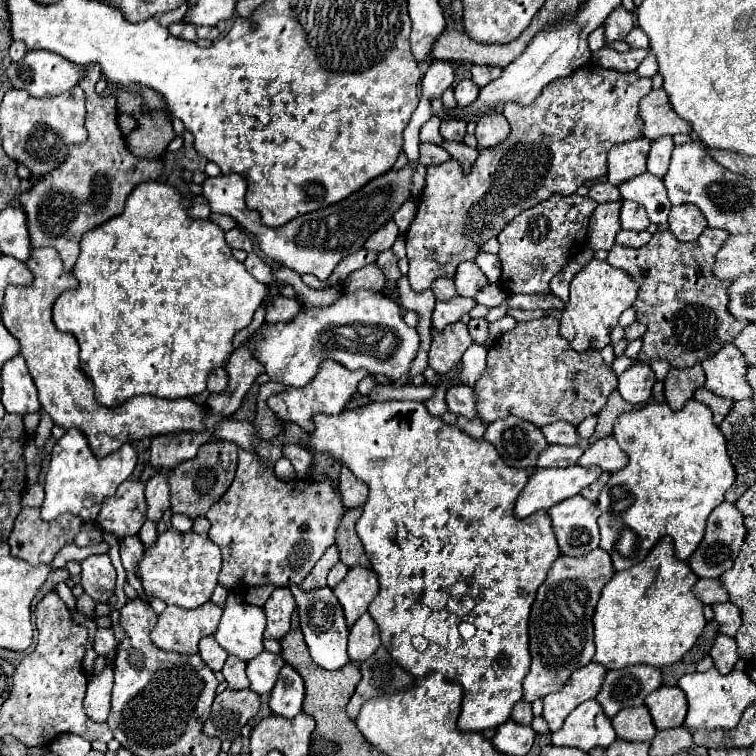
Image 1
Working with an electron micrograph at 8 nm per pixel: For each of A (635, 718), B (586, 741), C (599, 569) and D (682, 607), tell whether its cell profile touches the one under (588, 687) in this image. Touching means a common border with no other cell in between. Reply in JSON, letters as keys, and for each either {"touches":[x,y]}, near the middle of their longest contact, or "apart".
{"A":"apart","B":{"touches":[570,713]},"C":{"touches":[567,680]},"D":{"touches":[600,664]}}

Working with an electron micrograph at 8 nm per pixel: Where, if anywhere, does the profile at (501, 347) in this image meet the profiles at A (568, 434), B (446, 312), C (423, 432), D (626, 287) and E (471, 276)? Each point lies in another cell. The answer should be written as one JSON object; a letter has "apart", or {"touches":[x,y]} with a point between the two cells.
{"A":{"touches":[558,421]},"B":"apart","C":"apart","D":{"touches":[570,344]},"E":"apart"}

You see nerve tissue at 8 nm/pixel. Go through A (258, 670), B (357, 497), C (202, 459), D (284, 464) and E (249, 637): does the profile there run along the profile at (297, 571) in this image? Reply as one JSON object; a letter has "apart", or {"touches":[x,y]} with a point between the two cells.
{"A":"apart","B":{"touches":[341,499]},"C":{"touches":[228,487]},"D":{"touches":[281,478]},"E":{"touches":[236,591]}}

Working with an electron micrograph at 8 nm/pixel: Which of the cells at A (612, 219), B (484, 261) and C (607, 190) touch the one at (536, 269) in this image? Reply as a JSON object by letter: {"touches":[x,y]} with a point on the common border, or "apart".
{"A":{"touches":[588,224]},"B":{"touches":[500,266]},"C":{"touches":[592,199]}}

